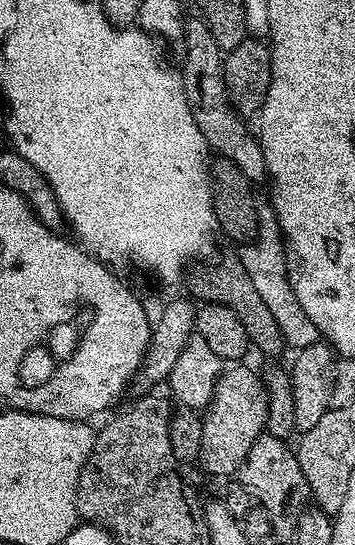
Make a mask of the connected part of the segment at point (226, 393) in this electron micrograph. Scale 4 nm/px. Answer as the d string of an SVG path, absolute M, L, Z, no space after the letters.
M231 366L220 375L215 385L215 394L207 405L203 416L203 430L199 435L198 463L211 476L234 477L247 460L249 450L257 438L264 435L267 427L269 398L267 386L262 375L251 368Z

